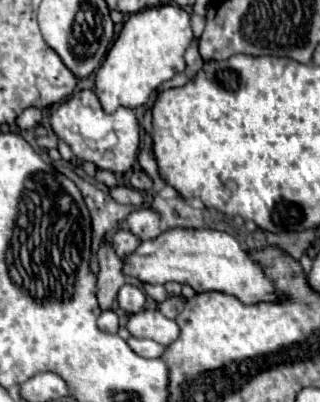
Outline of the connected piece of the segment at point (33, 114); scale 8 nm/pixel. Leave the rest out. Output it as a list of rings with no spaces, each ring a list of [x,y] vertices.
[[[34,107],[27,108],[18,118],[16,124],[20,129],[30,129],[36,126],[42,118],[40,110]]]

